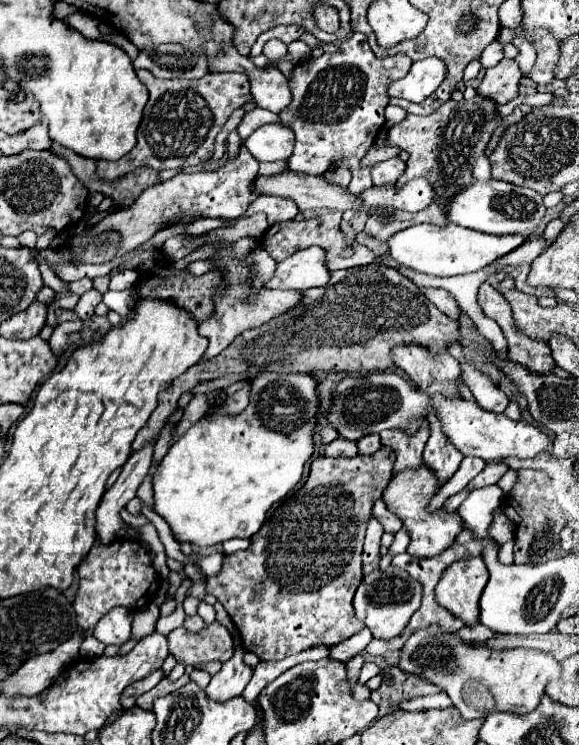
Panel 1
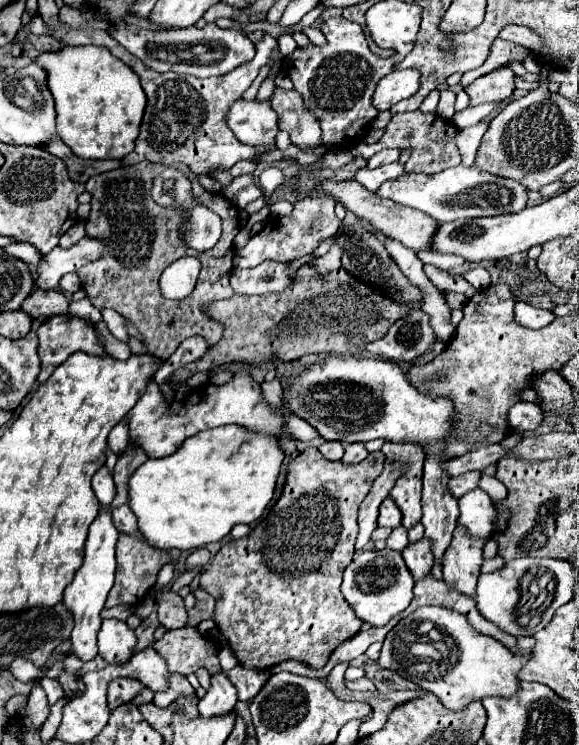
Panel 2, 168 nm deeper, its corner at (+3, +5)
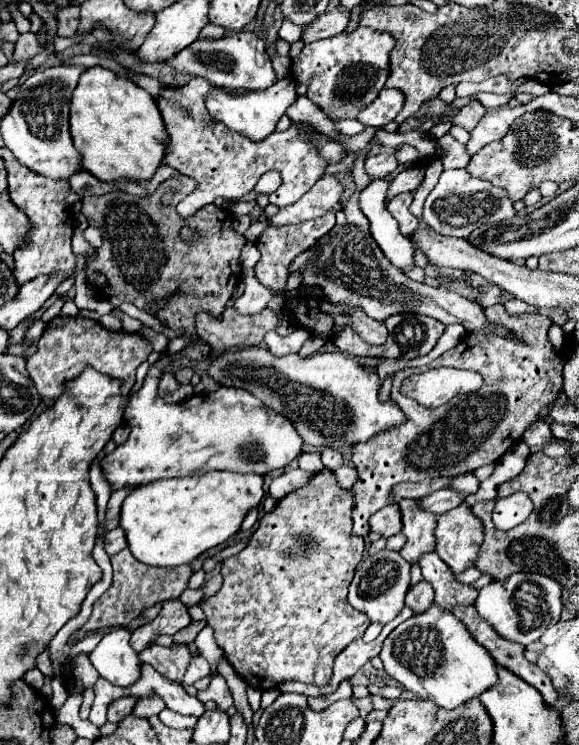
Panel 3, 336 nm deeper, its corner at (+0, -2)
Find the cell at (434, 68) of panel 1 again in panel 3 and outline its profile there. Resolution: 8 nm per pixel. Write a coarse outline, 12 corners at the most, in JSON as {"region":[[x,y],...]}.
{"region":[[383,89],[357,113],[365,127],[385,127],[403,107],[403,93]]}

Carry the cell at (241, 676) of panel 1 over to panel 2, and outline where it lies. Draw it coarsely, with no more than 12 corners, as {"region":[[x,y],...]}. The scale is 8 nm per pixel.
{"region":[[226,670],[212,676],[200,716],[234,710],[238,692]]}

